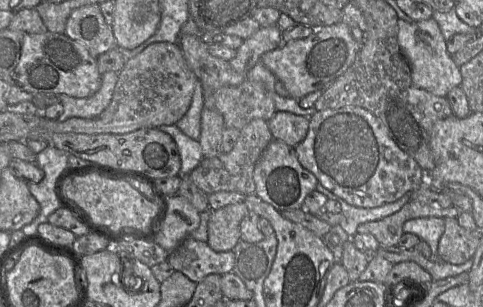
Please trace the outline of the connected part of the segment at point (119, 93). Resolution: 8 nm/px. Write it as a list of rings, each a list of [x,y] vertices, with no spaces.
[[[154,42],[127,60],[118,72],[108,107],[95,118],[69,118],[65,121],[44,118],[44,128],[52,133],[126,134],[142,128],[175,125],[188,111],[195,85],[195,73],[184,59],[178,44]]]

